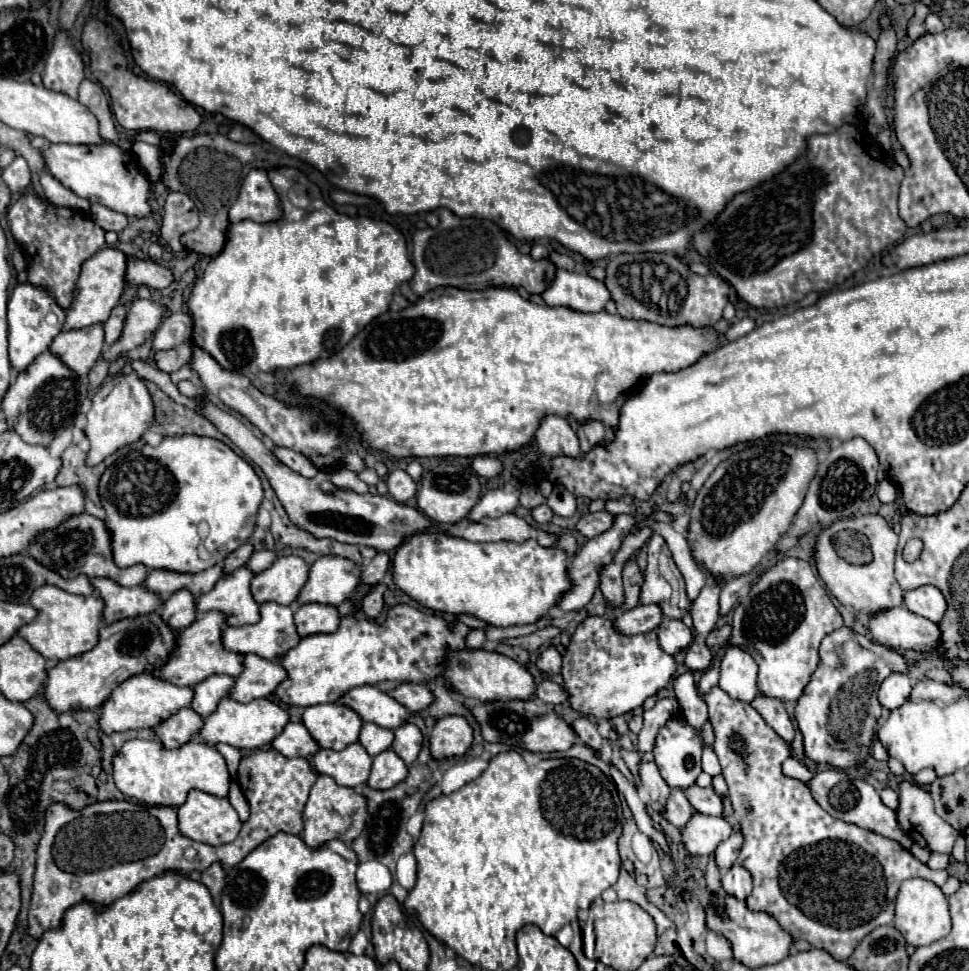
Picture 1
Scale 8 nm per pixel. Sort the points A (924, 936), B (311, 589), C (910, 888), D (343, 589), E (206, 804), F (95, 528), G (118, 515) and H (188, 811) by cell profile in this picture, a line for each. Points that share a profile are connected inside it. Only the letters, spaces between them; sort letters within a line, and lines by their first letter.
A C
B D
E H
F
G

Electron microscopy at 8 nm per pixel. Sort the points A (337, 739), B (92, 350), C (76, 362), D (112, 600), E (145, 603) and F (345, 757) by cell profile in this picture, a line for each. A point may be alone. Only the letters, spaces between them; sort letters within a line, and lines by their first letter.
A
B C
D E
F

